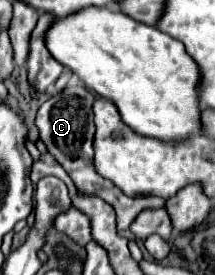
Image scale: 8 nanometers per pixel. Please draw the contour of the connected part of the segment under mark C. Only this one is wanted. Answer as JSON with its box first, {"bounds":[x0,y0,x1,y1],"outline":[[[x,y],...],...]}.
{"bounds":[35,84,165,230],"outline":[[[69,84],[63,92],[51,96],[47,102],[41,104],[35,124],[39,128],[39,136],[45,142],[49,154],[67,170],[75,186],[85,194],[97,194],[109,202],[117,212],[117,230],[127,230],[131,222],[137,218],[139,212],[145,208],[161,208],[165,204],[163,198],[131,198],[123,194],[111,180],[103,178],[93,164],[93,136],[95,136],[95,122],[93,122],[93,102],[95,92],[85,88],[83,84]]]}

